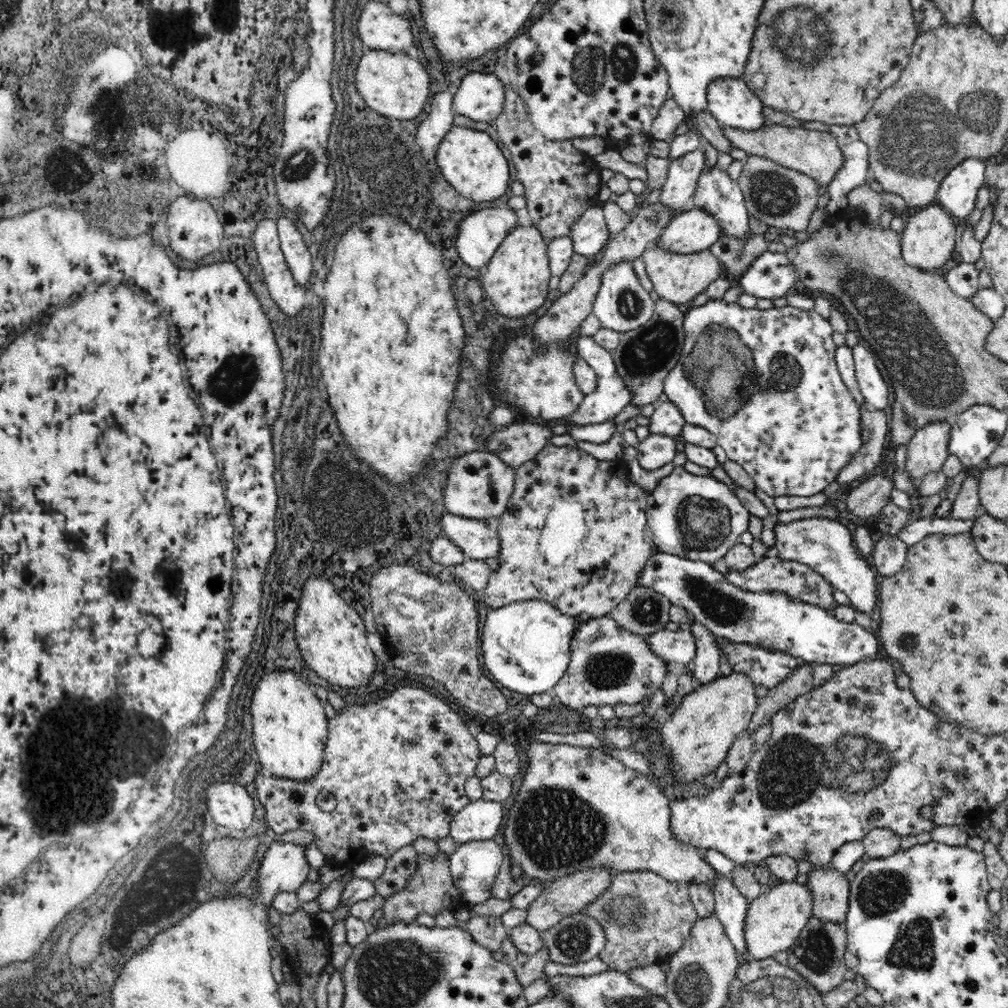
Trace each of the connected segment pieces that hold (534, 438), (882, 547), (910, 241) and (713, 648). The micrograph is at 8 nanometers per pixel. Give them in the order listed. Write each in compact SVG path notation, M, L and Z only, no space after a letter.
M512 424L492 432L486 440L486 452L496 454L510 468L520 468L534 460L552 440L554 424Z
M884 532L882 540L878 540L878 544L872 550L872 566L876 566L878 574L892 576L898 570L902 570L906 558L908 558L908 550L910 546L906 542L902 542L898 536L892 538Z
M932 204L928 208L920 210L912 218L908 216L906 224L904 224L904 232L902 232L902 256L904 256L906 264L922 268L922 270L930 270L930 272L942 268L954 252L956 226L958 224L954 224L952 214L948 214L948 210L944 210L938 204Z
M690 622L690 630L696 636L696 658L692 662L692 678L696 688L720 678L720 650L714 642L714 634L700 622Z

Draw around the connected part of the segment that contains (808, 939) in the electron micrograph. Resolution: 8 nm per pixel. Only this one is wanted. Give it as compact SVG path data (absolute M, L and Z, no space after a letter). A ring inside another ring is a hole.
M812 916L808 926L802 930L800 938L796 938L794 946L788 950L788 966L794 968L820 994L828 994L846 982L844 980L844 972L848 970L844 964L846 952L848 952L846 926L832 924L832 922L820 922L816 916Z

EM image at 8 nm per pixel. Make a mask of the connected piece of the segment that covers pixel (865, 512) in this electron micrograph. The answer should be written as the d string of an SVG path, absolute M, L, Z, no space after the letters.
M880 472L870 476L866 482L858 484L852 492L846 494L848 510L866 520L872 516L882 516L882 508L890 502L894 490L894 482L890 482L888 472Z

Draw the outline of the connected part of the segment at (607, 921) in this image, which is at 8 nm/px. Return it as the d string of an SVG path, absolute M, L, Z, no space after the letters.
M618 872L610 888L606 888L592 904L588 904L582 910L582 916L596 918L600 922L600 928L606 936L606 948L598 958L618 972L626 972L636 966L660 966L668 962L678 950L684 948L684 942L690 940L692 926L696 926L698 920L698 912L690 900L690 886L668 882L652 872Z

